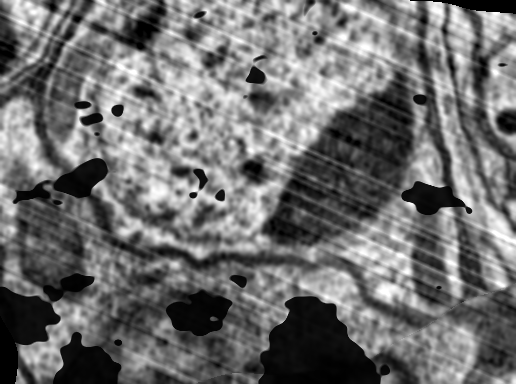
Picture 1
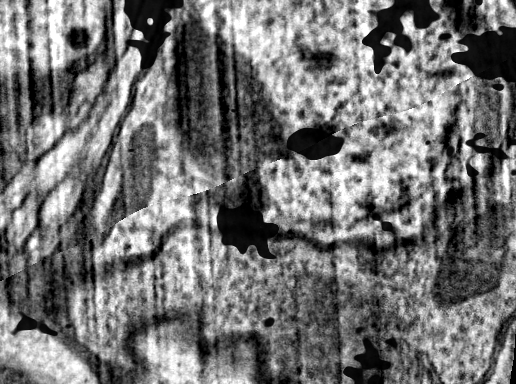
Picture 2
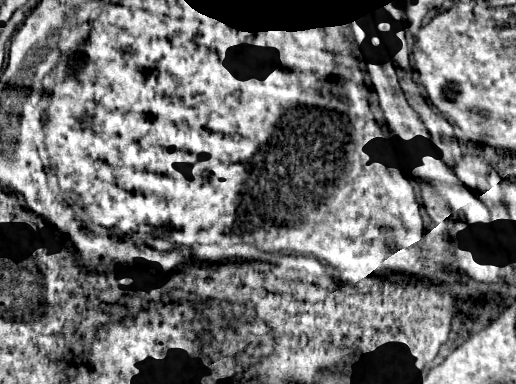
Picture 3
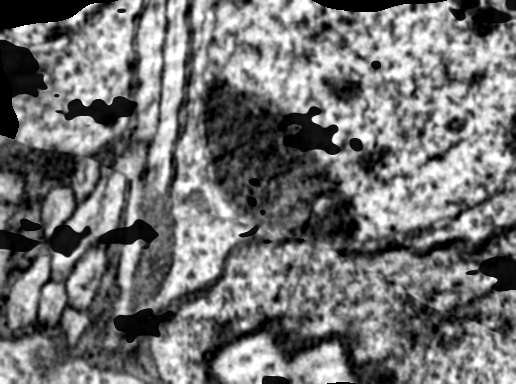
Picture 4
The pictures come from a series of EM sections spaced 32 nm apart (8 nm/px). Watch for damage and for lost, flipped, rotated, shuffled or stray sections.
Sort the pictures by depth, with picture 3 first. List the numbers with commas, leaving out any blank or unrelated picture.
3, 1, 2, 4

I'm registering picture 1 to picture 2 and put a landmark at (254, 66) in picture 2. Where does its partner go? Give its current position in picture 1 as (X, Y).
(332, 118)

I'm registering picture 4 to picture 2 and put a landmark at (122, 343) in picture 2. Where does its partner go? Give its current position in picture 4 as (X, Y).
(207, 371)

